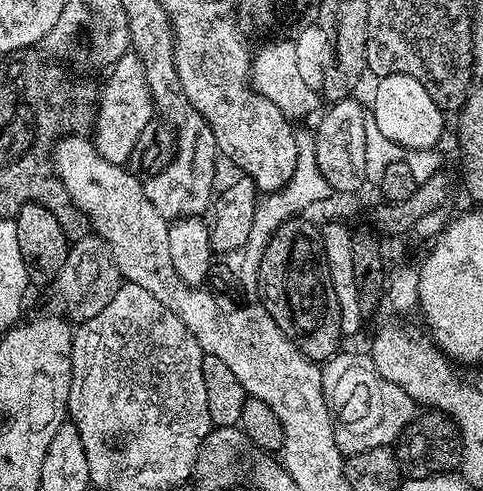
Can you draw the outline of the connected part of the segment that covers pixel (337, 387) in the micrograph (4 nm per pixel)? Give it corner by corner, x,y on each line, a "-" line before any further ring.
337,352
322,366
322,388
332,412
338,448
347,456
379,446
391,447
418,413
418,405
403,388
384,379
371,357

